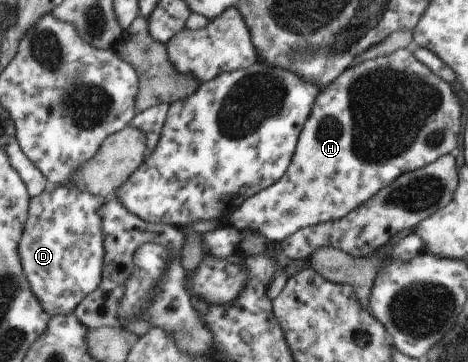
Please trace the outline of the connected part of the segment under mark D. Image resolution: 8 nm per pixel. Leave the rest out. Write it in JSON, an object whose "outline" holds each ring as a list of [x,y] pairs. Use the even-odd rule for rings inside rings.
{"outline":[[[71,184],[49,185],[49,188],[40,196],[35,196],[28,205],[27,227],[20,241],[20,259],[31,282],[32,292],[40,298],[41,305],[50,316],[73,314],[103,283],[105,245],[103,218],[99,213],[103,203],[104,199],[82,192]]]}

